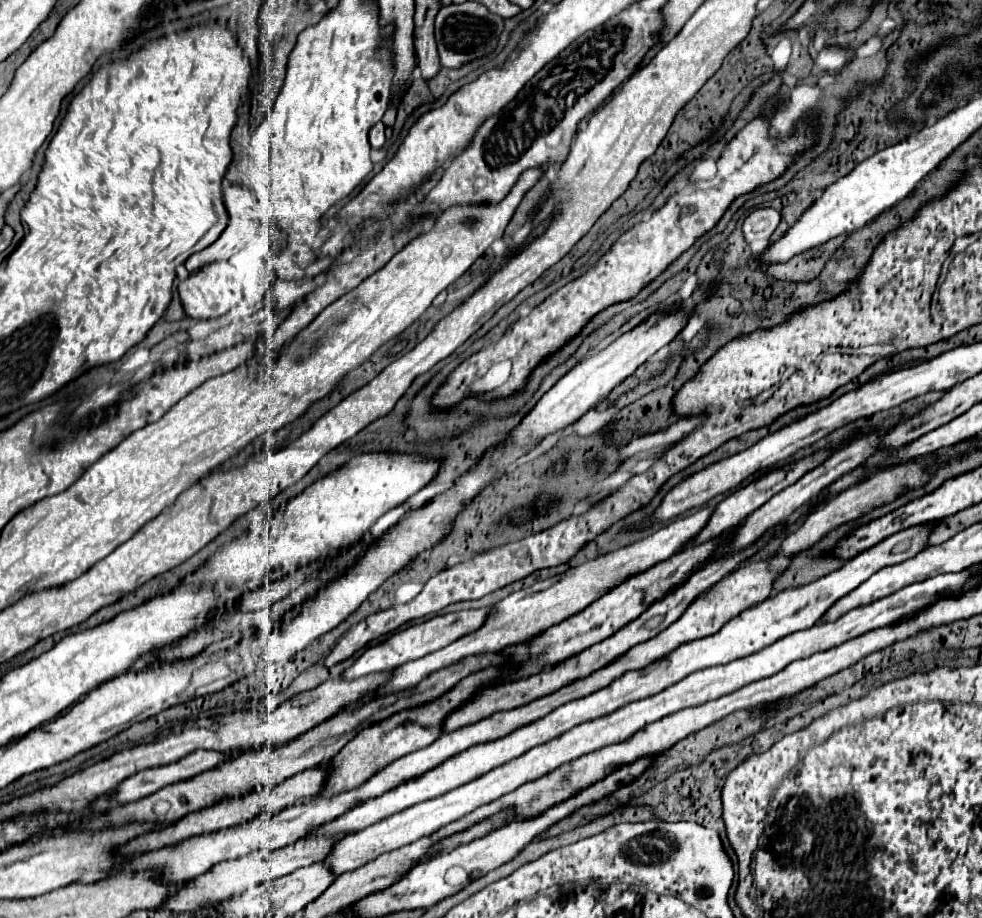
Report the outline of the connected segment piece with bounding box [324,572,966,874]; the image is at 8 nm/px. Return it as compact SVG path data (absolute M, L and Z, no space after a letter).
M958 572L958 574L942 574L942 576L936 576L936 578L930 578L930 580L924 580L924 582L918 582L918 584L910 584L890 596L884 596L882 600L876 600L872 604L866 604L866 606L858 606L850 612L846 612L844 616L840 616L838 620L834 622L824 622L824 624L814 624L814 628L808 628L808 630L802 630L802 632L794 632L778 642L774 642L770 648L764 648L762 652L756 652L752 656L746 656L742 660L732 660L730 664L722 664L722 666L712 666L712 668L704 668L704 670L698 670L698 672L692 672L690 676L686 676L684 680L680 680L678 684L654 694L654 696L648 696L648 698L642 698L642 700L636 700L636 702L630 702L618 710L614 710L612 714L606 714L606 716L600 716L596 720L590 720L590 722L584 722L584 724L578 724L574 728L570 728L568 732L564 732L562 736L546 742L546 744L540 744L538 748L532 748L530 752L518 756L516 760L510 760L494 770L490 770L488 774L472 780L470 784L464 784L456 790L450 790L446 796L438 796L434 800L426 800L422 804L416 804L412 808L406 808L402 812L396 812L360 832L354 832L350 836L346 836L344 840L340 840L334 848L334 852L324 860L336 874L344 874L348 870L356 870L364 864L368 864L370 860L374 860L376 856L384 854L384 852L392 852L396 848L402 848L406 844L412 844L416 842L418 838L422 836L430 836L430 832L436 832L438 828L442 828L442 824L450 824L462 816L466 816L468 812L472 812L474 808L480 808L508 792L514 792L518 786L526 784L526 782L532 782L532 780L538 780L540 776L556 770L560 764L566 764L566 762L572 762L588 752L594 752L598 748L604 748L604 746L610 746L610 744L616 744L616 742L622 742L626 738L630 738L634 732L642 730L646 724L652 724L668 714L674 714L682 708L690 708L690 706L698 706L698 704L704 704L708 700L714 700L714 698L720 698L724 694L730 694L750 682L756 682L756 680L762 680L766 676L772 676L776 672L780 672L782 668L786 668L790 662L794 660L800 660L800 658L808 658L816 652L822 652L822 650L830 650L834 648L836 644L842 644L846 640L852 640L868 630L876 630L876 628L882 628L882 626L888 626L896 620L900 620L902 616L906 616L906 612L914 612L914 608L922 606L922 604L930 604L930 600L938 600L938 596L942 596L942 592L954 592L954 588L958 588L958 584L962 584L962 580L966 578L966 572Z

